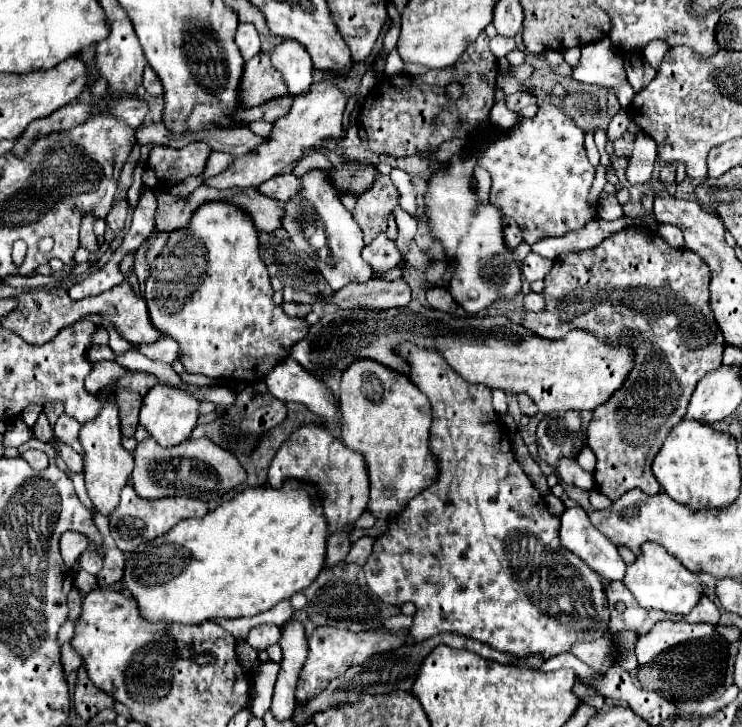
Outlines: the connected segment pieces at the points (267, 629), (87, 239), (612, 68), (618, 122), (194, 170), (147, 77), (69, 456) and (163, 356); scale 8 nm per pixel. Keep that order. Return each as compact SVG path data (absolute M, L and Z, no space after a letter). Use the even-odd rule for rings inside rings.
M257 625L249 631L247 643L255 651L265 651L269 645L277 643L279 637L281 637L281 629L277 625Z
M85 215L83 221L81 221L81 247L87 247L89 251L95 251L99 245L97 245L97 237L93 233L93 223L97 219L93 215Z
M609 37L599 39L597 43L589 43L581 49L581 59L573 67L571 77L581 83L595 83L603 85L615 91L621 107L629 107L635 91L629 87L629 81L625 79L625 67L621 53Z
M621 109L621 111L611 119L611 123L609 123L609 127L607 127L607 139L609 139L609 141L617 141L617 139L621 139L623 133L627 131L629 123L631 123L631 119L629 119L627 111Z
M201 141L189 143L183 149L155 147L147 159L143 183L149 189L157 189L177 185L189 175L203 175L209 153L211 149Z
M145 65L145 71L143 71L143 87L149 95L163 95L161 79L155 75L155 71L149 65Z
M59 443L59 453L61 453L63 461L67 463L67 467L69 467L73 473L81 473L81 471L83 471L83 457L81 457L75 449L71 449L71 447L65 445L65 443Z
M161 337L149 345L139 345L137 349L139 349L139 353L143 353L145 357L149 357L153 361L173 363L177 359L177 341L173 341L169 337Z

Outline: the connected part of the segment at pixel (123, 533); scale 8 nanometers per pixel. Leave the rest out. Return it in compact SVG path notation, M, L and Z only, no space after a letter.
M125 485L121 491L121 501L117 505L117 511L111 513L109 517L109 529L115 545L123 551L129 553L135 547L139 547L145 541L151 541L165 531L169 531L175 523L187 517L203 517L207 513L207 503L191 497L163 497L163 499L143 499L135 495L133 485Z

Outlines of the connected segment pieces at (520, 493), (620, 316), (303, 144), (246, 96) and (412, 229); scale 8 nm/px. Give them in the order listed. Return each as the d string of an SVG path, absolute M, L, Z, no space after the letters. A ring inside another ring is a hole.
M401 343L399 347L395 347L395 353L409 363L409 367L411 367L409 379L431 401L433 425L431 425L429 449L439 459L439 477L437 477L433 487L427 487L425 491L421 491L421 495L417 495L413 501L409 501L405 511L399 513L395 519L391 519L389 525L387 525L387 531L381 537L375 539L373 555L369 557L369 561L363 567L365 575L367 575L369 589L375 595L379 595L379 599L383 603L403 605L403 603L411 601L417 607L415 621L413 621L413 627L409 631L415 641L425 641L425 639L439 635L443 631L453 631L453 633L459 633L459 635L465 635L465 637L479 639L487 645L491 645L497 651L507 651L507 653L517 655L517 657L543 655L545 659L549 659L549 657L559 655L559 653L569 653L569 647L577 641L599 639L607 631L607 625L609 625L609 607L607 607L607 597L605 597L601 579L591 567L587 567L585 561L581 561L577 555L565 551L565 547L559 543L559 519L547 511L543 497L533 487L533 483L529 481L529 477L525 475L521 465L515 461L515 455L511 451L511 445L509 445L509 439L503 431L499 415L495 413L495 409L491 405L491 391L487 387L463 381L437 351L427 351L427 349L417 347L413 343Z
M627 227L609 235L593 251L559 257L545 277L543 295L547 299L547 311L527 313L523 317L523 325L541 337L561 339L571 329L589 329L597 331L601 339L633 339L633 347L637 347L633 375L629 375L625 387L617 391L605 407L597 407L587 429L587 445L597 457L597 467L593 471L595 485L609 499L619 499L625 491L635 487L649 495L661 493L661 485L651 471L651 459L661 449L665 435L669 435L669 431L685 417L697 381L721 365L725 349L723 333L713 317L713 311L709 311L709 265L693 251L673 249L659 235L643 231L647 229ZM681 301L689 305L689 315L683 313Z
M329 81L313 83L313 91L309 91L309 95L301 95L301 99L293 99L289 113L273 123L269 137L261 145L257 145L251 153L235 159L219 175L205 179L205 185L215 187L215 189L231 189L231 187L247 189L247 187L259 187L273 175L283 173L293 163L297 163L299 157L303 157L319 141L323 141L327 137L335 137L335 139L341 137L341 133L343 133L341 121L343 121L345 103L347 103L347 99L345 99L343 91L339 87L335 87L333 83L329 83Z
M259 53L243 67L239 103L241 107L257 107L277 95L287 95L285 83L281 83L281 77L273 71L269 55Z
M395 207L395 219L397 219L397 225L399 225L399 237L397 237L397 247L401 247L401 253L405 255L407 249L409 249L409 243L411 239L415 237L417 233L417 219L411 217L403 207Z

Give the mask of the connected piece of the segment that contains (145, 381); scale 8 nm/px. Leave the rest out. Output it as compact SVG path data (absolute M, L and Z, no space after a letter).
M129 371L125 377L117 381L115 403L119 405L121 433L123 437L133 437L139 423L139 407L143 397L151 387L157 385L157 377L141 371Z

